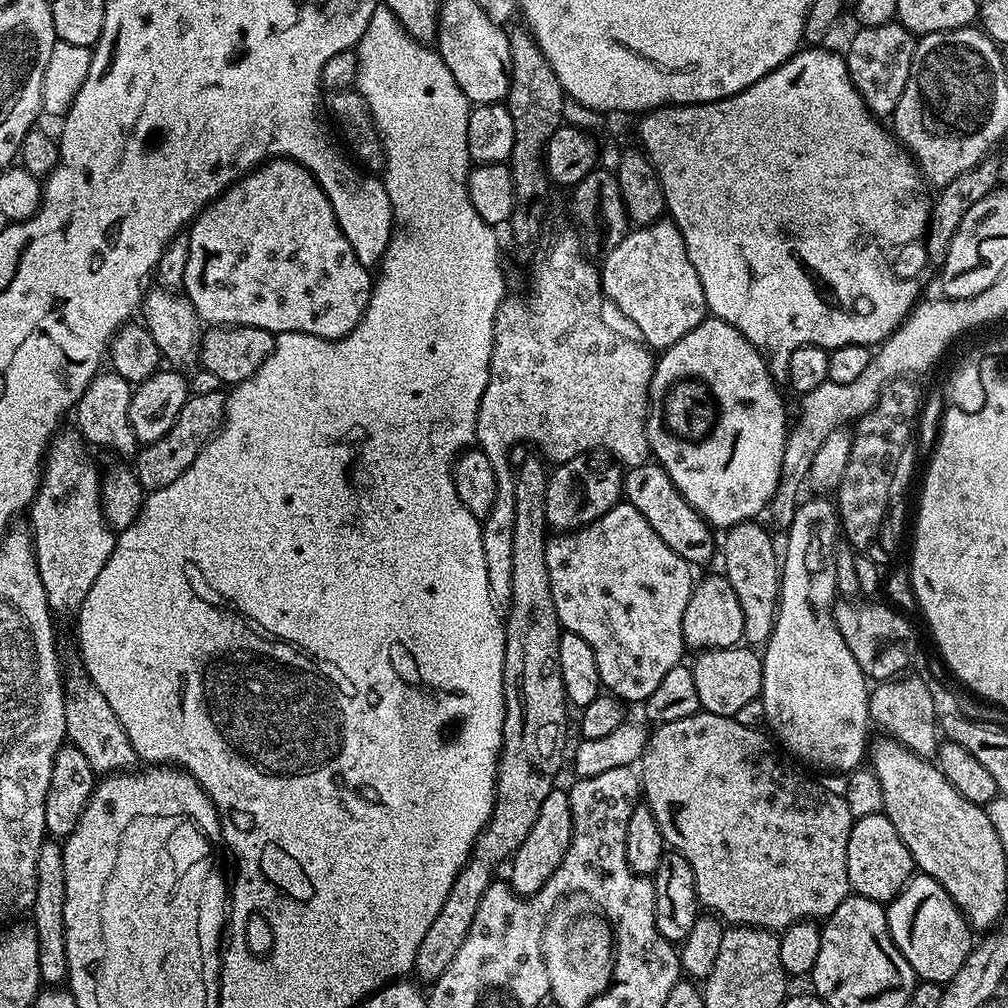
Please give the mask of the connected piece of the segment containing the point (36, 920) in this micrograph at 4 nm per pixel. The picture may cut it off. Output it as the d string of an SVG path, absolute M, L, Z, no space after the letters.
M45 839L42 850L38 850L36 871L36 893L30 909L30 923L38 934L38 970L45 985L60 986L67 981L66 962L66 866L63 847L55 839Z

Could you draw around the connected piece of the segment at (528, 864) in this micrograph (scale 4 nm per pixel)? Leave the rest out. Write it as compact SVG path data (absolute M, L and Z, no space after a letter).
M556 786L553 787L550 794L546 794L542 807L538 809L538 818L534 818L534 826L530 826L530 834L526 834L526 842L522 842L518 846L518 850L512 853L510 857L512 869L506 876L507 883L511 884L512 889L520 896L538 894L538 890L542 890L542 886L546 886L546 882L550 882L554 870L558 870L558 866L562 866L562 858L566 858L566 850L570 850L571 841L572 811L570 810L570 798L563 787L560 789L560 786Z

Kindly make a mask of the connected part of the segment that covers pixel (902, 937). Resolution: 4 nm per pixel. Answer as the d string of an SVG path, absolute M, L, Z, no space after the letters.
M913 874L904 889L887 905L886 911L892 941L921 981L941 986L947 984L972 953L974 932L968 919L960 913L950 894L946 894L944 887L934 878Z

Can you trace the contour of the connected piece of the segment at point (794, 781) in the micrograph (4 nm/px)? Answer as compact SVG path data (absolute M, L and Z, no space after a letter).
M701 710L690 714L690 718L678 718L678 722L655 725L651 729L644 753L640 755L638 761L642 800L654 814L658 822L658 830L662 830L665 845L671 851L680 852L682 858L690 862L690 870L694 870L694 886L699 907L715 914L728 926L783 930L792 924L797 924L800 920L826 918L834 910L838 910L838 906L850 894L848 859L846 858L850 830L854 823L850 806L846 806L843 795L839 791L831 792L830 789L823 788L820 784L808 784L807 778L802 773L787 768L780 761L775 747L777 748L777 745L770 739L767 731L742 726L742 722L730 716L719 716Z

